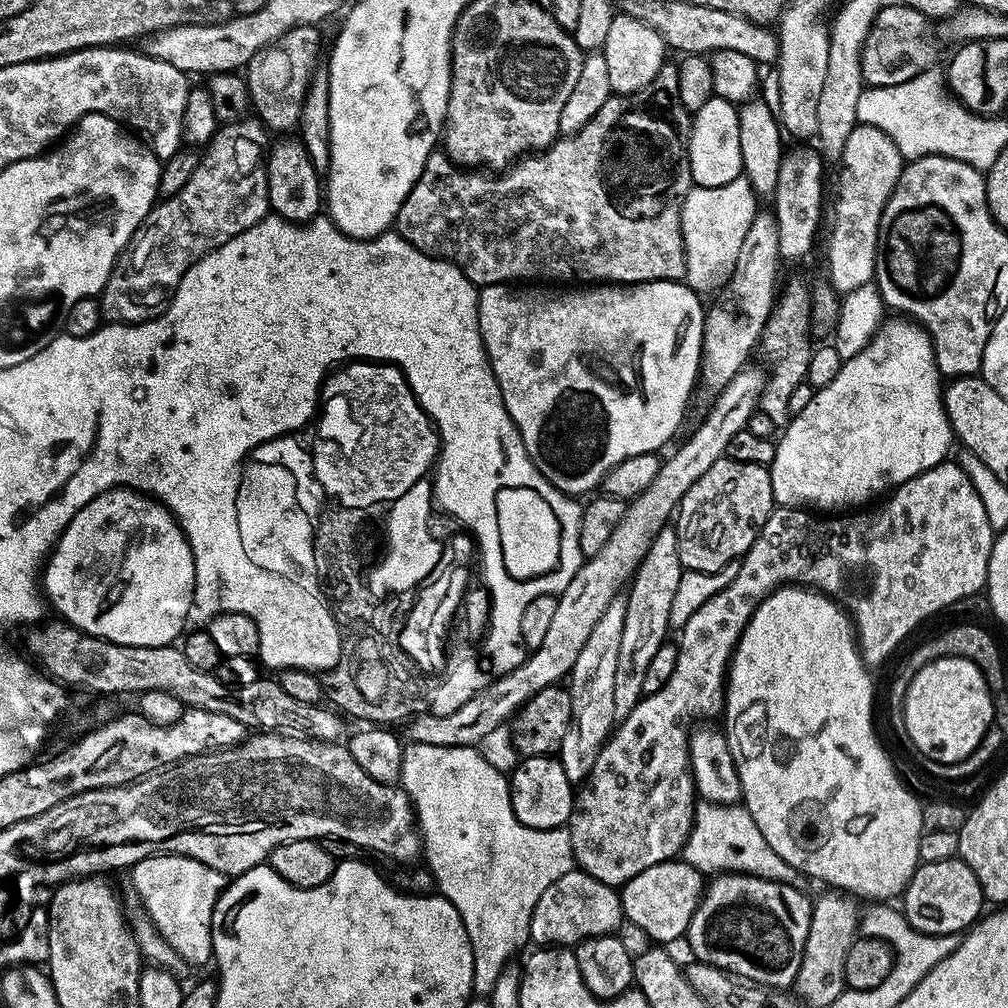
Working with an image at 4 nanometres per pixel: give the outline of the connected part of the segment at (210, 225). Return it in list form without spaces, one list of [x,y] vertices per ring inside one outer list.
[[[248,119],[223,125],[220,130],[221,135],[228,136],[224,148],[219,144],[219,139],[209,140],[206,145],[208,153],[205,151],[201,155],[198,170],[190,174],[190,182],[186,182],[186,186],[178,190],[178,194],[153,204],[146,218],[136,227],[136,233],[120,251],[116,265],[112,267],[112,273],[108,275],[106,286],[98,297],[101,317],[107,323],[119,326],[141,324],[143,320],[154,319],[164,311],[168,301],[172,299],[172,293],[182,282],[186,270],[190,270],[194,262],[198,262],[212,249],[230,242],[230,238],[250,230],[250,226],[262,222],[262,218],[269,215],[265,153],[244,152],[247,148],[262,143],[266,132],[259,119]]]

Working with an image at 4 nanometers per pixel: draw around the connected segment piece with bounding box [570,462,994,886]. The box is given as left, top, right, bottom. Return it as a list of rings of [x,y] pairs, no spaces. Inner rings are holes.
[[[945,462],[943,464],[939,464],[938,466],[934,466],[930,470],[926,470],[922,474],[918,474],[914,478],[910,478],[904,484],[896,485],[895,488],[891,489],[890,495],[887,497],[887,499],[888,498],[889,500],[886,501],[881,506],[881,508],[873,514],[872,521],[863,520],[863,518],[860,516],[848,516],[845,518],[845,520],[819,520],[819,518],[816,517],[816,514],[813,514],[811,511],[805,510],[803,507],[800,506],[776,506],[773,509],[770,516],[766,518],[765,524],[761,526],[760,532],[754,538],[754,542],[749,546],[747,552],[739,561],[740,569],[738,570],[738,574],[734,576],[734,582],[730,582],[730,586],[726,586],[722,589],[722,591],[712,596],[706,602],[702,602],[702,606],[698,606],[698,610],[694,610],[694,614],[690,614],[690,618],[686,623],[684,623],[684,627],[679,629],[678,636],[680,636],[680,640],[678,639],[678,662],[674,666],[674,674],[670,674],[670,682],[666,682],[666,686],[662,686],[662,690],[658,690],[652,696],[644,696],[643,698],[641,698],[641,700],[637,702],[637,705],[634,706],[632,710],[630,710],[629,716],[624,720],[619,721],[619,724],[616,726],[612,735],[608,737],[608,740],[604,744],[604,749],[602,749],[602,751],[600,751],[600,753],[598,754],[598,762],[594,762],[594,770],[592,771],[592,773],[590,773],[590,775],[588,775],[586,783],[583,785],[583,787],[581,787],[585,788],[582,789],[581,792],[579,789],[578,795],[575,797],[574,800],[574,811],[572,814],[572,819],[570,821],[570,831],[572,833],[572,855],[574,857],[575,863],[579,865],[579,867],[583,869],[583,871],[590,873],[594,878],[598,878],[598,882],[606,882],[607,884],[613,886],[622,886],[624,883],[627,882],[627,880],[633,880],[633,878],[636,877],[638,874],[642,874],[642,870],[650,870],[650,866],[658,866],[659,864],[661,864],[662,862],[666,862],[667,860],[677,859],[677,857],[679,857],[681,853],[683,853],[684,845],[687,843],[688,836],[692,833],[692,826],[696,821],[696,806],[698,803],[696,783],[694,782],[694,778],[692,777],[692,765],[688,763],[688,745],[690,743],[690,731],[688,732],[688,727],[690,727],[691,724],[695,722],[695,720],[704,720],[700,722],[708,722],[711,721],[708,720],[711,718],[711,716],[719,717],[721,713],[723,713],[724,690],[728,678],[728,666],[732,663],[732,654],[736,650],[736,643],[740,641],[740,635],[742,635],[743,632],[746,630],[746,626],[750,622],[750,618],[754,614],[754,610],[758,610],[758,606],[760,605],[760,603],[766,597],[768,597],[770,593],[777,592],[780,588],[785,586],[803,586],[805,588],[819,590],[825,594],[837,594],[836,592],[840,592],[844,588],[844,563],[846,563],[847,560],[852,560],[855,558],[855,556],[857,556],[857,558],[860,560],[872,560],[872,589],[869,590],[868,596],[860,596],[857,598],[856,601],[853,602],[852,608],[850,607],[850,615],[854,621],[854,631],[858,637],[858,643],[860,645],[860,655],[864,657],[865,664],[869,666],[875,666],[875,664],[882,663],[883,660],[886,659],[887,656],[890,655],[891,652],[894,651],[895,648],[898,647],[899,644],[902,643],[903,640],[906,639],[907,636],[910,635],[911,632],[914,631],[920,623],[923,622],[923,620],[928,620],[931,618],[932,615],[935,614],[935,612],[940,612],[943,610],[943,608],[948,608],[951,606],[951,604],[956,604],[959,602],[959,600],[966,599],[968,596],[968,592],[983,593],[985,591],[986,584],[984,579],[986,576],[986,569],[988,563],[990,562],[990,552],[992,551],[994,531],[990,524],[990,519],[988,519],[987,517],[986,507],[984,507],[984,505],[982,504],[982,498],[979,497],[978,490],[976,490],[972,485],[970,476],[967,476],[967,474],[963,472],[963,470],[956,462]]]

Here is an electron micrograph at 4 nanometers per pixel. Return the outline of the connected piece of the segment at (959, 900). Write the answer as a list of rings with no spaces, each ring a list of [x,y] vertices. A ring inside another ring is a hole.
[[[959,858],[921,863],[902,893],[903,900],[902,911],[906,919],[916,930],[931,936],[960,934],[971,929],[986,907],[984,891],[974,870]]]

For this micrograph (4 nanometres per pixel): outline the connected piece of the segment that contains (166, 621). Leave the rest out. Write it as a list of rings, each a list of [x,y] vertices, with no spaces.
[[[109,490],[74,513],[43,565],[42,592],[51,611],[53,608],[61,621],[80,632],[122,646],[157,648],[172,644],[175,636],[185,631],[188,611],[194,608],[194,560],[192,548],[172,513],[140,512],[139,499],[132,490]]]

